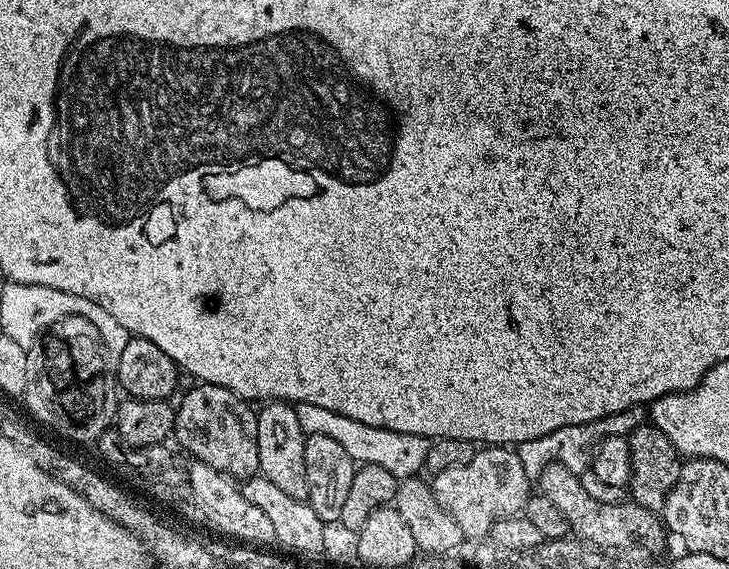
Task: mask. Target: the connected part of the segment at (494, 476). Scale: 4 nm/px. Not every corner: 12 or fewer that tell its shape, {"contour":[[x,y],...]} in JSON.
{"contour":[[484,446],[432,476],[465,538],[524,511],[519,451]]}

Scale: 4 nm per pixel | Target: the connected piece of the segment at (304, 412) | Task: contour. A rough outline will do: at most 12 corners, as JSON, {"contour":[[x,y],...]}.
{"contour":[[299,405],[300,429],[334,438],[357,465],[412,478],[427,436]]}

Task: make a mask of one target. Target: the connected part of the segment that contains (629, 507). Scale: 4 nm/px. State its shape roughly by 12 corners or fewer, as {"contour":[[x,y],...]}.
{"contour":[[561,464],[540,471],[573,537],[601,550],[660,552],[666,528],[631,502],[598,502]]}

